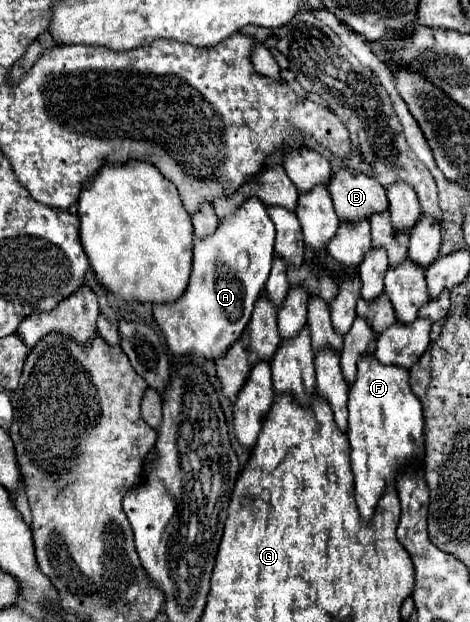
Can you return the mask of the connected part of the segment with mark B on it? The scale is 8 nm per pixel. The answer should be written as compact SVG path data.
M337 168L329 180L329 192L339 220L351 222L387 210L385 188L359 170Z

